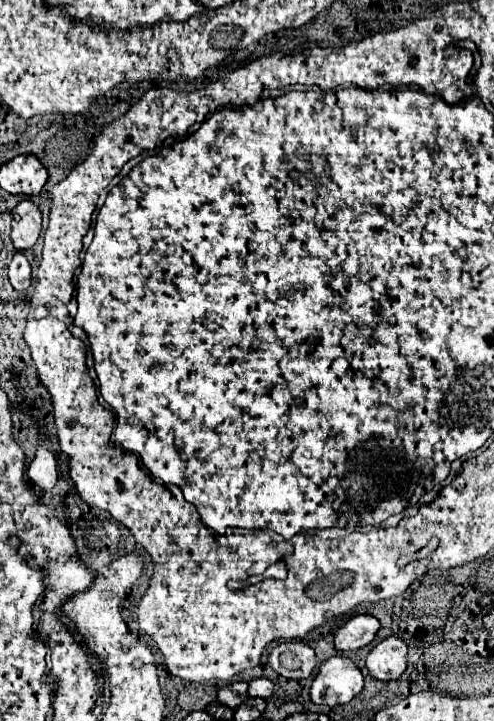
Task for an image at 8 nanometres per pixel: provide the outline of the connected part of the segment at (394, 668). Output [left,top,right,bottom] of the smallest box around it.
[367,637,407,681]

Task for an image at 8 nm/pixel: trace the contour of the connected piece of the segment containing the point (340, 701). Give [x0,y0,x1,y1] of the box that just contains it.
[310,657,363,705]

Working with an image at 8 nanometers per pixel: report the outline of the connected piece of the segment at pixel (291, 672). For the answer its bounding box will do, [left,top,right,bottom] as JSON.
[269,643,315,679]

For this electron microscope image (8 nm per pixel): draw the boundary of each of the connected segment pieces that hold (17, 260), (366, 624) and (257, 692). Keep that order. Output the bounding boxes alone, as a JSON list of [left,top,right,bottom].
[[9,251,31,293],[335,615,379,651],[249,679,275,699]]

